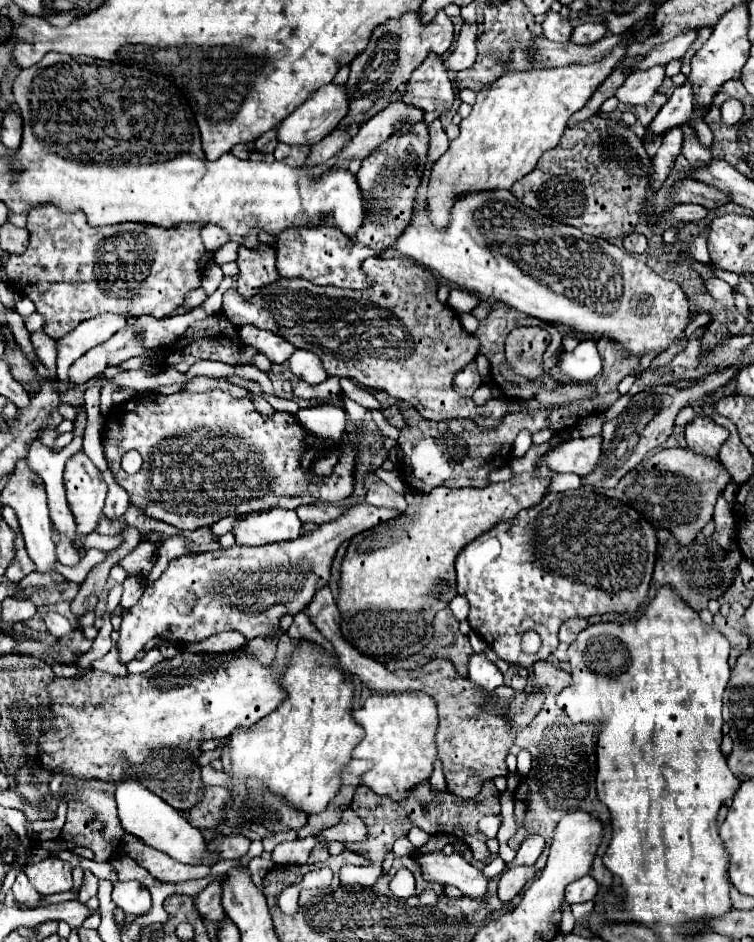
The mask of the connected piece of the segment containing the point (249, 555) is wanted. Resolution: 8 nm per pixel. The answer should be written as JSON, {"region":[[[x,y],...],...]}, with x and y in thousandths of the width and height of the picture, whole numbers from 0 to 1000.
{"region":[[[476,534],[450,551],[431,555],[391,574],[346,581],[309,579],[304,583],[229,593],[208,619],[203,619],[203,623],[192,623],[190,634],[163,655],[155,680],[158,702],[168,706],[206,674],[232,685],[267,680],[298,668],[320,670],[328,680],[354,676],[357,668],[370,663],[370,655],[375,651],[391,653],[405,646],[405,640],[415,636],[415,627],[420,627],[426,619],[436,617],[442,589],[458,572],[529,547],[534,547],[534,542]]]}

